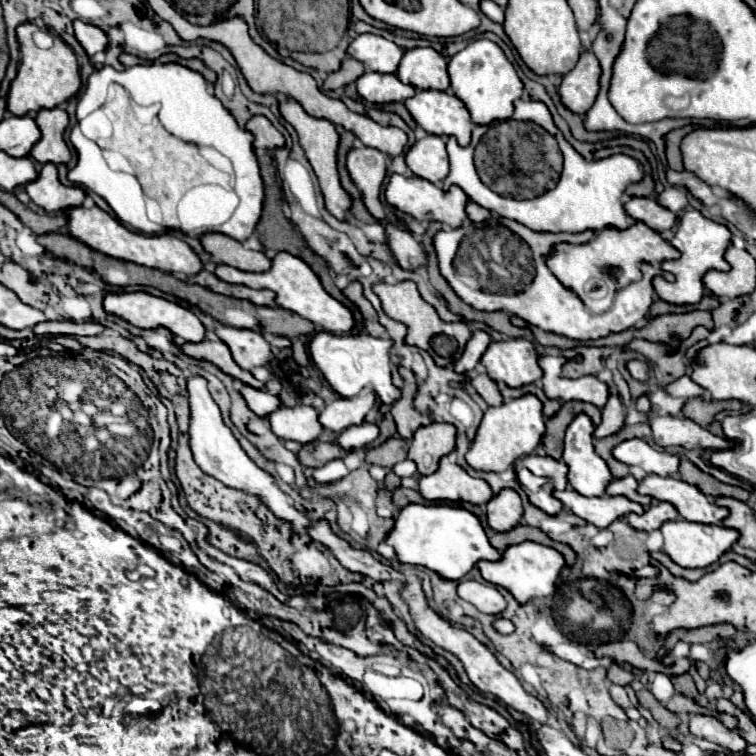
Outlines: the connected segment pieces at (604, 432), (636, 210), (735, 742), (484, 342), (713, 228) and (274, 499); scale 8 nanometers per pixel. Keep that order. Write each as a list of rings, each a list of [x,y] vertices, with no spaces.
[[[609,396],[607,406],[601,410],[603,412],[603,420],[601,424],[595,428],[593,438],[605,438],[611,434],[617,434],[623,428],[623,404],[617,396]]]
[[[629,198],[625,202],[625,212],[633,220],[643,222],[657,232],[673,228],[673,224],[677,220],[677,216],[671,210],[659,206],[659,202],[655,198]]]
[[[689,716],[689,730],[695,738],[705,738],[731,752],[741,752],[747,746],[747,742],[735,730],[729,730],[713,716]]]
[[[475,330],[473,336],[469,338],[465,350],[463,350],[463,356],[455,362],[455,372],[457,372],[457,374],[467,374],[467,372],[471,372],[471,370],[479,364],[479,360],[481,360],[481,356],[483,356],[483,352],[487,350],[489,342],[491,342],[491,336],[489,336],[487,332]]]
[[[689,210],[681,216],[679,220],[679,230],[675,232],[671,244],[681,252],[681,258],[679,260],[669,260],[669,262],[663,262],[661,268],[675,274],[675,282],[665,282],[663,278],[655,278],[653,280],[653,288],[657,292],[657,296],[669,304],[697,304],[701,298],[703,298],[703,282],[701,278],[705,276],[707,270],[723,270],[727,272],[729,270],[729,264],[725,262],[723,254],[725,254],[725,248],[729,246],[731,242],[731,234],[729,230],[723,226],[723,224],[717,224],[709,218],[705,218],[701,212],[697,210]]]
[[[189,376],[187,390],[189,390],[189,402],[191,402],[191,452],[193,452],[197,466],[205,474],[221,480],[225,486],[257,496],[275,514],[275,518],[291,524],[293,534],[299,534],[299,536],[307,534],[311,520],[303,512],[295,510],[295,506],[291,504],[291,498],[283,490],[279,490],[275,480],[267,472],[257,468],[253,464],[253,460],[243,452],[243,448],[239,446],[239,442],[231,434],[231,430],[223,424],[219,406],[213,402],[213,398],[207,390],[207,382],[199,376]]]

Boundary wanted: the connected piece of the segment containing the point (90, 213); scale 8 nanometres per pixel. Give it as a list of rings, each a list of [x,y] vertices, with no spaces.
[[[77,206],[77,208],[67,208],[63,212],[67,216],[69,236],[81,240],[89,248],[93,248],[105,256],[125,260],[125,262],[135,262],[135,264],[141,264],[147,268],[157,268],[157,270],[171,272],[171,274],[181,274],[181,276],[195,276],[203,268],[203,264],[201,264],[199,256],[193,252],[193,248],[173,234],[145,236],[145,234],[131,232],[117,218],[109,216],[107,212],[103,212],[97,206],[93,206],[93,208]]]

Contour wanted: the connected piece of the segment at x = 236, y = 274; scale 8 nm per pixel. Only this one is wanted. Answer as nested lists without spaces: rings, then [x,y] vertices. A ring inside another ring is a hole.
[[[279,252],[273,260],[273,266],[267,270],[267,272],[243,272],[243,270],[237,270],[233,266],[225,266],[225,264],[217,264],[215,268],[215,276],[223,282],[229,282],[229,284],[243,284],[247,288],[253,288],[253,290],[261,290],[261,288],[267,288],[267,290],[273,290],[275,292],[275,304],[279,308],[285,308],[285,310],[291,310],[307,320],[311,320],[313,324],[317,324],[319,328],[325,328],[327,332],[335,332],[335,334],[341,334],[341,332],[349,332],[353,328],[353,314],[349,312],[349,308],[345,308],[343,304],[339,304],[335,298],[331,298],[319,278],[313,274],[313,270],[297,256],[291,256],[287,252]]]

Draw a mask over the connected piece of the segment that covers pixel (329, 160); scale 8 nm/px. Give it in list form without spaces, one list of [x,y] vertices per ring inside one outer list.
[[[291,98],[285,100],[285,102],[279,102],[279,112],[295,128],[295,132],[299,136],[299,144],[301,144],[301,148],[305,152],[305,158],[313,166],[313,172],[315,172],[315,176],[319,180],[319,188],[321,188],[321,194],[325,198],[325,208],[333,216],[343,220],[345,212],[351,206],[351,198],[349,198],[349,194],[339,184],[339,174],[337,174],[337,144],[339,144],[339,134],[335,130],[335,124],[329,122],[329,120],[321,120],[321,118],[309,116],[303,110],[303,106],[299,102],[291,100]]]

